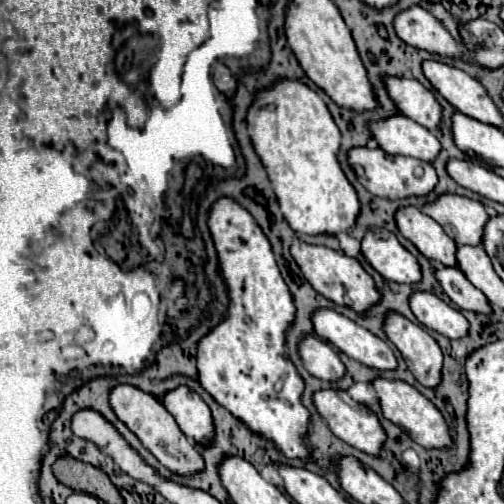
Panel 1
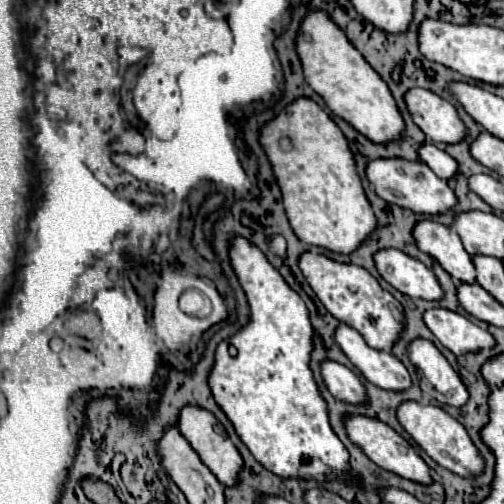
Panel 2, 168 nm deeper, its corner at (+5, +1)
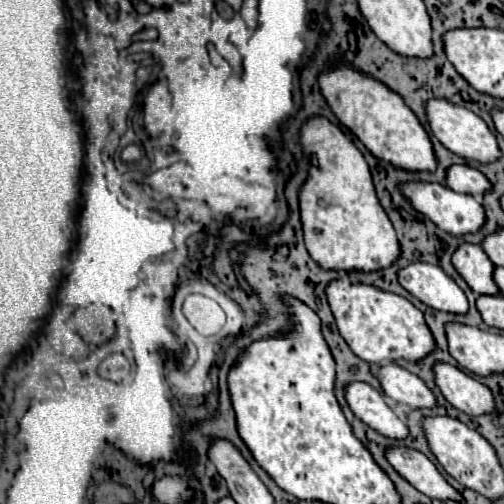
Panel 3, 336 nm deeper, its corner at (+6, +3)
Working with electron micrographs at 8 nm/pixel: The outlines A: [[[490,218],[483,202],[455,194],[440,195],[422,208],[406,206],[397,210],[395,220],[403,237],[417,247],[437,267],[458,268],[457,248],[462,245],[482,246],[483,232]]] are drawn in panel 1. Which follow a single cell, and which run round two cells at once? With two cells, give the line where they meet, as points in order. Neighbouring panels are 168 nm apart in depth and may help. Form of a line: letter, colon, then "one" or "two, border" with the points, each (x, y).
A: two, border (421, 209), (452, 238), (457, 246)

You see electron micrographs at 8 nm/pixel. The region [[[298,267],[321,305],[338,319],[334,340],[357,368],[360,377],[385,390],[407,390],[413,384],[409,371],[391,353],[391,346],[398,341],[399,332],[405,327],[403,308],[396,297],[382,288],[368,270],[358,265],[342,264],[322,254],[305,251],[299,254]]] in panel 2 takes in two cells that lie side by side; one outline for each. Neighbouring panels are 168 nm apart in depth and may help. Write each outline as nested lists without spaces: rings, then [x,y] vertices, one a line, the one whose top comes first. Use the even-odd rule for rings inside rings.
[[[312,251],[299,254],[298,267],[318,301],[334,319],[358,330],[368,346],[391,351],[391,346],[399,339],[399,332],[405,327],[403,308],[368,270],[354,264],[342,264]]]
[[[339,323],[334,330],[334,340],[337,346],[342,349],[342,353],[350,360],[350,363],[357,368],[362,379],[366,379],[375,386],[392,391],[407,390],[413,384],[406,366],[391,351],[377,350],[377,348],[368,346],[360,332],[352,326]]]

